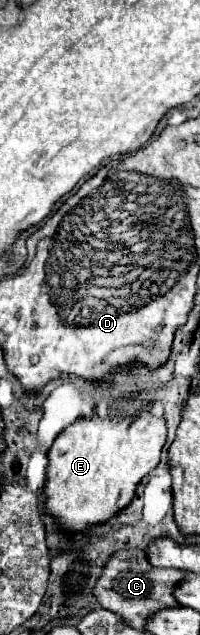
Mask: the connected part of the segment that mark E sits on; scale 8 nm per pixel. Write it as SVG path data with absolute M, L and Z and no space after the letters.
M153 404L143 406L133 416L109 414L101 418L91 414L77 418L49 450L47 512L69 532L81 532L91 524L109 520L131 502L139 480L159 464L165 438L167 422L163 416L153 416Z

